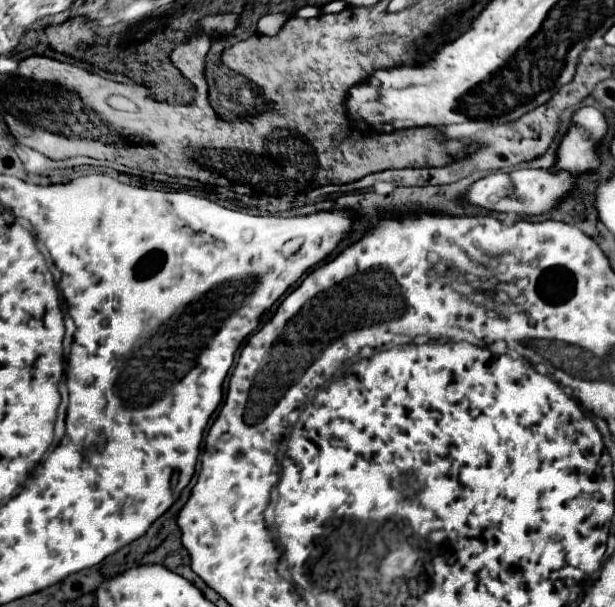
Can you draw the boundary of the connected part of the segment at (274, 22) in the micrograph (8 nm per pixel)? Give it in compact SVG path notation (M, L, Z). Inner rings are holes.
M264 16L258 22L258 30L262 34L276 34L282 28L284 20L286 20L286 16Z

